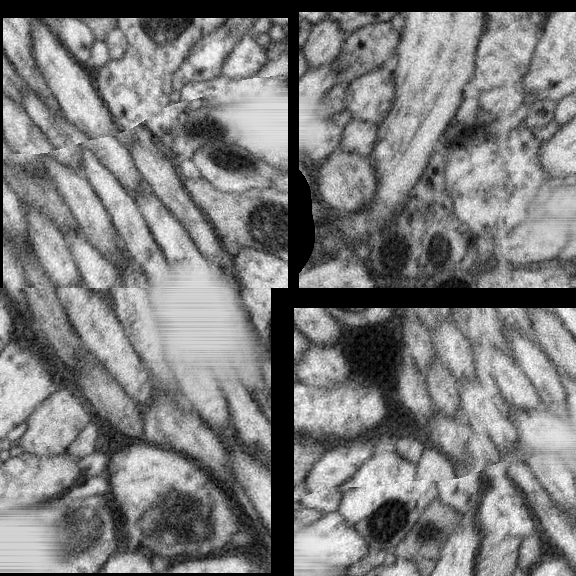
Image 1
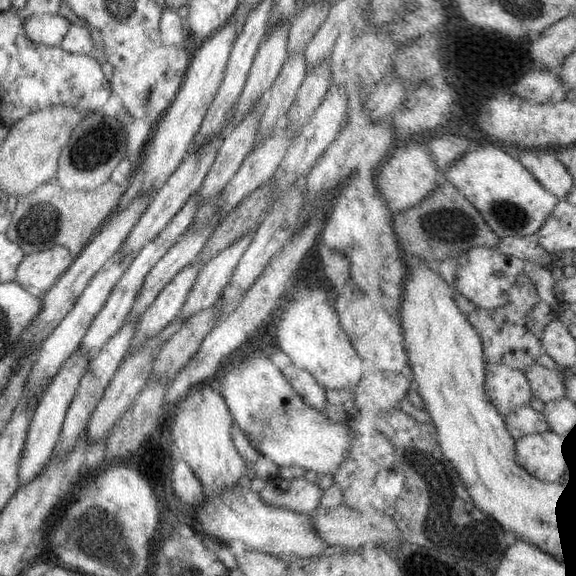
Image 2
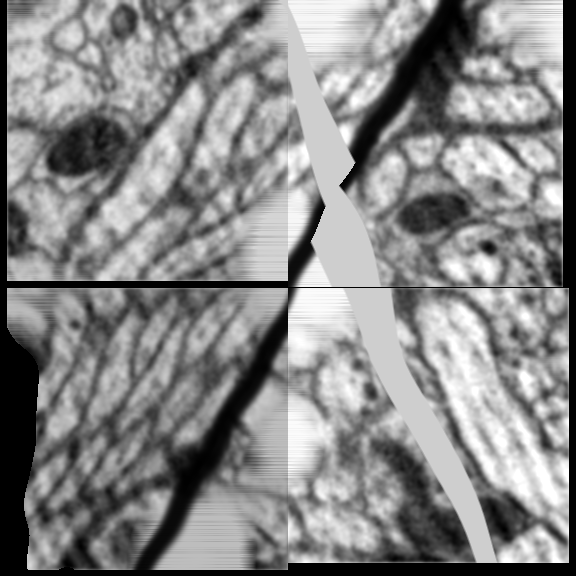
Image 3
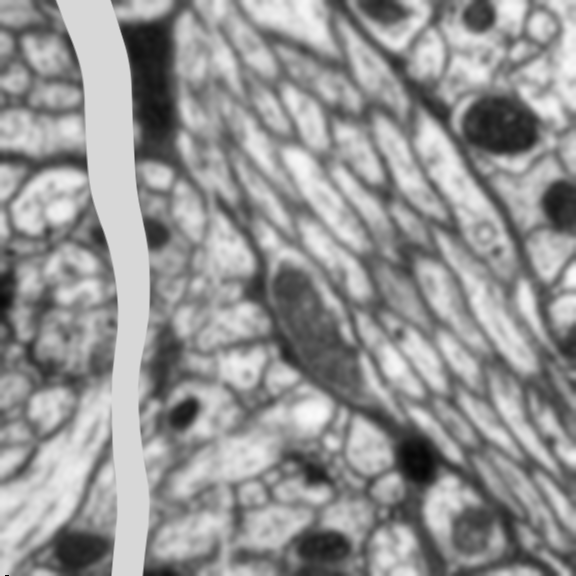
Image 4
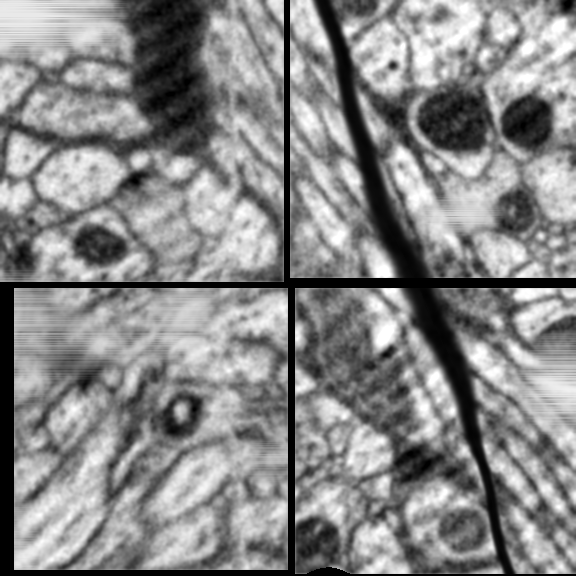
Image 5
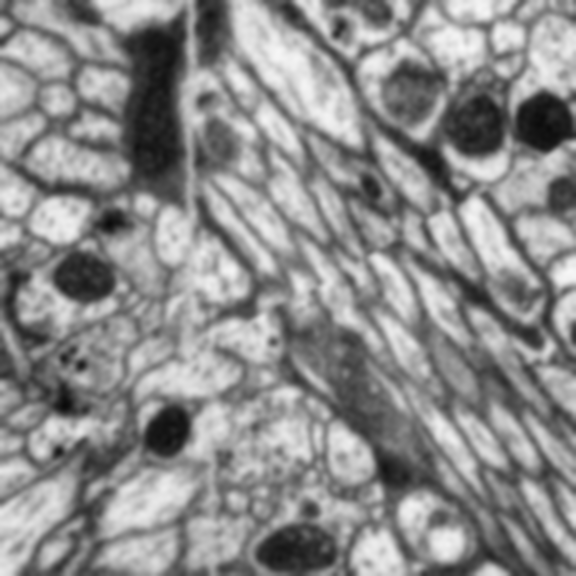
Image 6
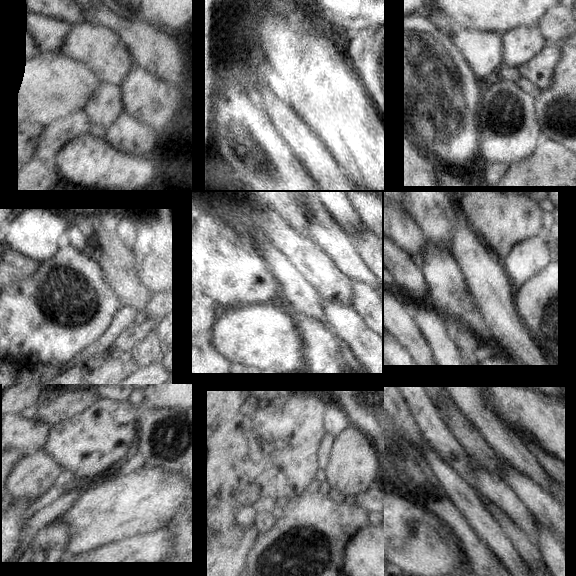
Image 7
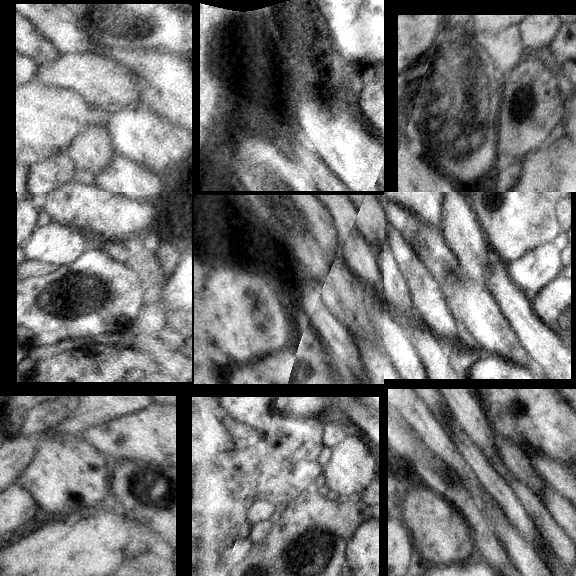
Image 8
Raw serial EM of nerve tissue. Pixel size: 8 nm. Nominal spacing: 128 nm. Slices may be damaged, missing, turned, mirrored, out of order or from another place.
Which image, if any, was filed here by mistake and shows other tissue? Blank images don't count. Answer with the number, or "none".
none

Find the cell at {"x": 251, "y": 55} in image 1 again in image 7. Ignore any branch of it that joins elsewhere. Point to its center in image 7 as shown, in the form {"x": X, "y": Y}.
{"x": 525, "y": 43}

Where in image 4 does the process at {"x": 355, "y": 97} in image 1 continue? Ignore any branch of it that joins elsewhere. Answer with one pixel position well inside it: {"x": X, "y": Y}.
{"x": 48, "y": 407}

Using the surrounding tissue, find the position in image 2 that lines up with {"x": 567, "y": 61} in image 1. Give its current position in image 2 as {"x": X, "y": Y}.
{"x": 307, "y": 335}

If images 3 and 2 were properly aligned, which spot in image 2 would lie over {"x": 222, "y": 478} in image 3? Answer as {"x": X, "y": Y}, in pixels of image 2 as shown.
{"x": 238, "y": 512}

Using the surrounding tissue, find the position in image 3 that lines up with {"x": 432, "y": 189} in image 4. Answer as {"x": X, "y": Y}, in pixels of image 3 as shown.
{"x": 157, "y": 208}

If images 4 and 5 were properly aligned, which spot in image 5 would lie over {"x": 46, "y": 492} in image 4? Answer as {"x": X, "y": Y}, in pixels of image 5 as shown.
{"x": 72, "y": 503}

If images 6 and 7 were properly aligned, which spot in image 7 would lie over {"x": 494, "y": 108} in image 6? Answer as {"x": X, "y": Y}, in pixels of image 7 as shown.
{"x": 514, "y": 104}

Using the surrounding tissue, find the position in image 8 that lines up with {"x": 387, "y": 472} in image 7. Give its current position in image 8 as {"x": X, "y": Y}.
{"x": 416, "y": 462}

